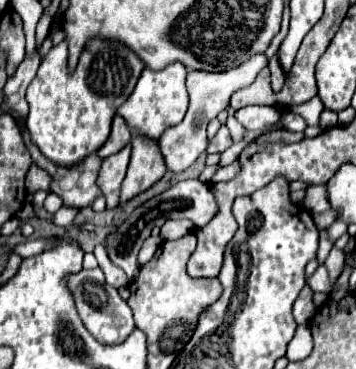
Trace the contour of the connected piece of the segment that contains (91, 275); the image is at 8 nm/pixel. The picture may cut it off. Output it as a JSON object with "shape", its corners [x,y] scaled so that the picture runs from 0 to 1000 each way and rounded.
{"shape":[[[284,726],[261,732],[228,732],[188,748],[188,780],[211,813],[216,846],[239,878],[239,889],[267,911],[284,932],[334,932],[368,905],[368,835],[362,824],[334,802],[334,791],[295,764],[295,743]]]}

